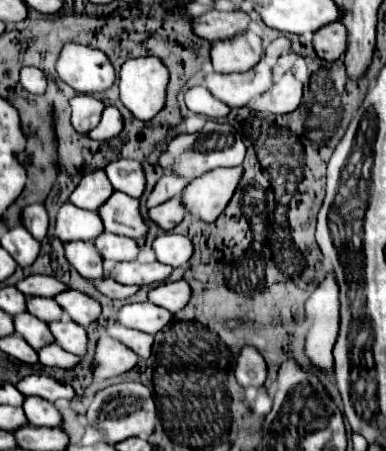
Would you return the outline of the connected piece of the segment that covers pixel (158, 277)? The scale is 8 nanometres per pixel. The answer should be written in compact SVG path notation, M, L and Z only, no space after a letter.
M126 261L118 263L114 269L110 269L110 277L118 283L126 285L152 285L162 283L170 277L172 267L162 263L140 263L140 261Z

